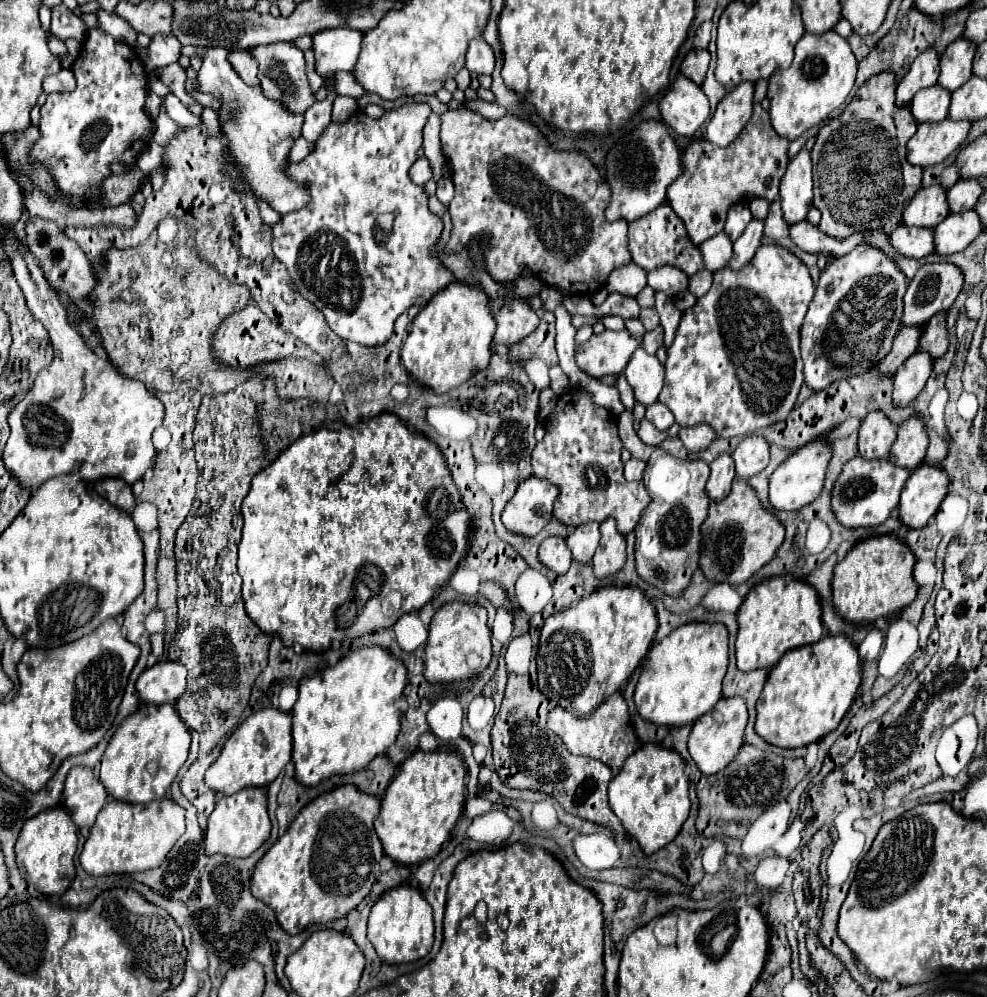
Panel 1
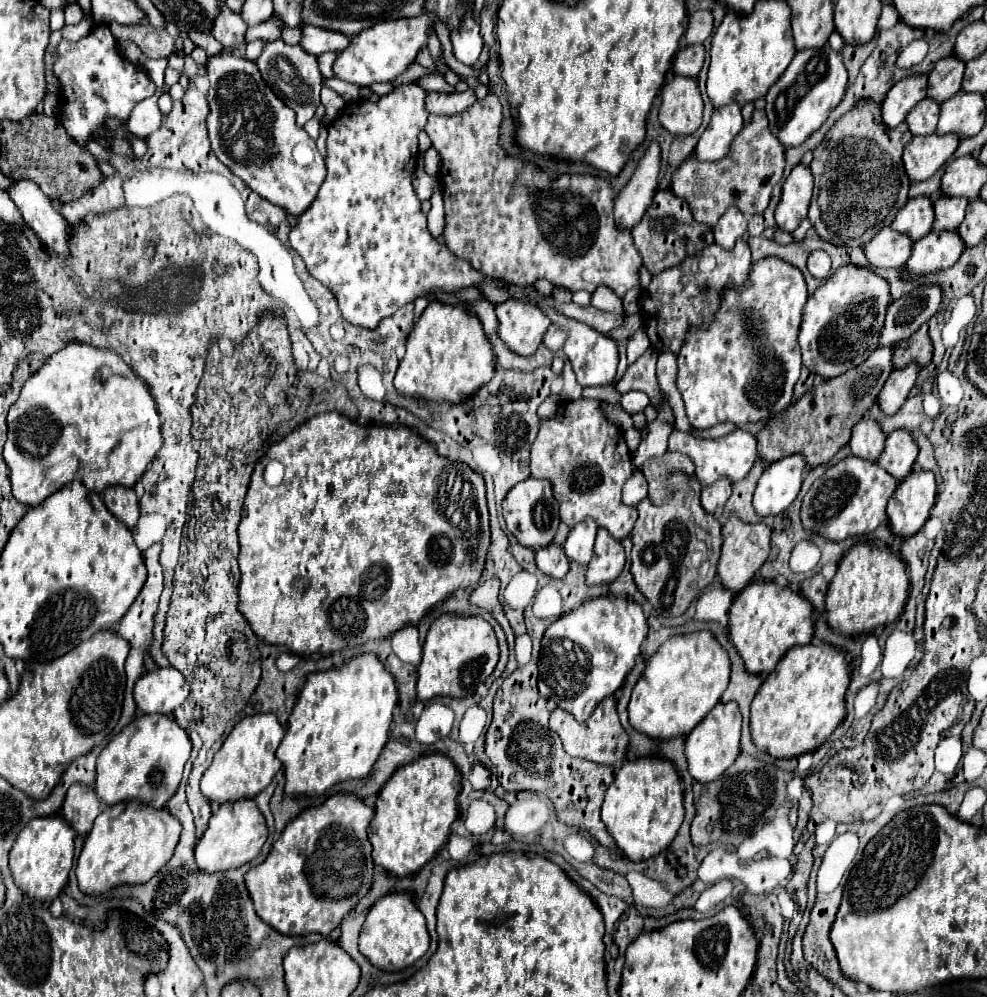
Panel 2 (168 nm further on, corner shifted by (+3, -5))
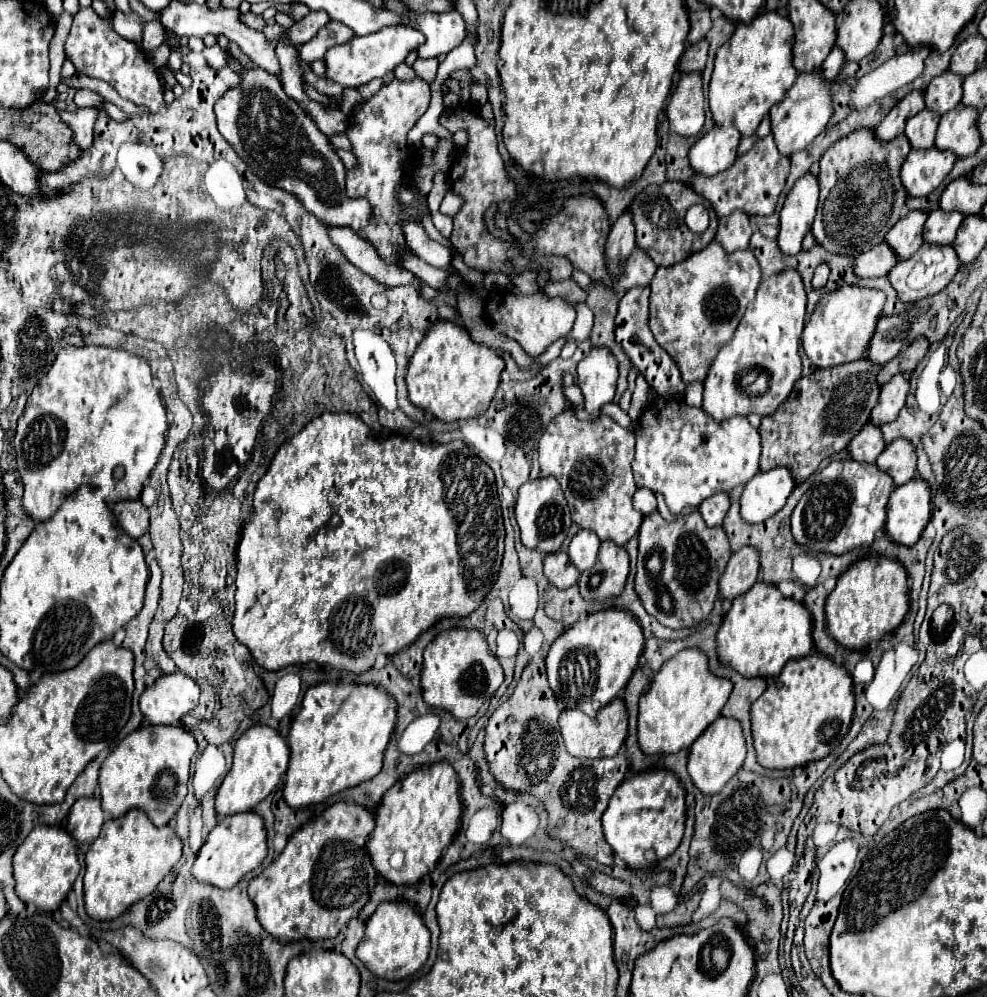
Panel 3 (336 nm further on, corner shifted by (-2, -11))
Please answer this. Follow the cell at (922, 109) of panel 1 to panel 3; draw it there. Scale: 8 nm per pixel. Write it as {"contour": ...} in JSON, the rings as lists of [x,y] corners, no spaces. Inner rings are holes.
{"contour":[[[919,111],[907,121],[905,135],[913,149],[929,149],[935,143],[935,133],[939,125],[939,115],[933,111]]]}

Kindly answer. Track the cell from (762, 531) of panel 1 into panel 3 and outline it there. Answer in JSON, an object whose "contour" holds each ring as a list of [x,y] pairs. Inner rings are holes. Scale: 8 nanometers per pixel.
{"contour":[[[741,547],[727,563],[727,569],[719,581],[719,591],[725,599],[735,599],[747,593],[759,573],[759,551],[755,547]]]}

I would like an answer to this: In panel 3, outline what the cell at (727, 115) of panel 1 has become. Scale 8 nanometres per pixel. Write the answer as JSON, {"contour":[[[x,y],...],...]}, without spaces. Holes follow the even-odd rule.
{"contour":[[[719,127],[709,129],[689,151],[689,161],[693,163],[693,171],[703,175],[717,175],[733,165],[737,159],[741,133],[737,127]]]}

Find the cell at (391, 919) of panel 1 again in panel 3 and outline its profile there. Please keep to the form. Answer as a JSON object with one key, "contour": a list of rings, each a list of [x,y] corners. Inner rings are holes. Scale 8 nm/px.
{"contour":[[[385,901],[369,917],[365,937],[357,947],[357,957],[367,965],[367,969],[387,981],[399,981],[415,971],[419,971],[429,955],[429,929],[425,927],[421,915],[407,903]]]}

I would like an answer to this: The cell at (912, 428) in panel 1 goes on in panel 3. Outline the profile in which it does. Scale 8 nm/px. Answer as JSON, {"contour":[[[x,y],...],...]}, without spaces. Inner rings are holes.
{"contour":[[[899,437],[893,443],[885,447],[885,451],[877,459],[877,467],[885,473],[889,473],[895,481],[895,485],[905,485],[915,477],[917,467],[917,455],[911,441]]]}

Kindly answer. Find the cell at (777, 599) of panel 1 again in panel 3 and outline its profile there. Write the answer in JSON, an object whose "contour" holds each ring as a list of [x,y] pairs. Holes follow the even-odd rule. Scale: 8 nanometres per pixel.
{"contour":[[[757,581],[749,593],[739,595],[717,633],[717,653],[723,663],[729,663],[741,675],[777,677],[789,659],[805,657],[813,649],[813,619],[807,607],[787,599],[775,585]]]}

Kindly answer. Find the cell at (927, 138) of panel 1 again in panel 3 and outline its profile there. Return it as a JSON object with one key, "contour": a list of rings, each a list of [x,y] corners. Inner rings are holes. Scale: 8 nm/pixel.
{"contour":[[[911,149],[903,167],[901,181],[911,197],[929,195],[953,169],[957,155],[953,151],[931,149]]]}

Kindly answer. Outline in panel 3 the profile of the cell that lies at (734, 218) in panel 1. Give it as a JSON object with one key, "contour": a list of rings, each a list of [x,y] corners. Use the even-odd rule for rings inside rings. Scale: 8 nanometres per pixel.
{"contour":[[[733,211],[729,217],[719,219],[715,239],[725,247],[725,251],[735,253],[739,249],[749,247],[751,235],[753,235],[753,223],[749,215],[745,215],[743,211]]]}

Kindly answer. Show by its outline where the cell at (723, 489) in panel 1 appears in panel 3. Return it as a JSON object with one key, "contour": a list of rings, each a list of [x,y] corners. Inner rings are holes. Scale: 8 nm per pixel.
{"contour":[[[717,493],[717,495],[709,497],[705,503],[701,503],[701,507],[699,507],[699,513],[707,527],[721,525],[727,511],[729,511],[729,495],[727,493]]]}

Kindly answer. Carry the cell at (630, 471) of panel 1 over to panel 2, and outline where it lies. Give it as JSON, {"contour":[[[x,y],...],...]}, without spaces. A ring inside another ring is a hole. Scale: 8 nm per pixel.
{"contour":[[[636,471],[636,473],[626,481],[626,485],[624,485],[622,501],[624,501],[626,505],[636,507],[636,505],[646,497],[646,493],[648,493],[648,483],[646,483],[646,479],[642,477],[642,473]]]}

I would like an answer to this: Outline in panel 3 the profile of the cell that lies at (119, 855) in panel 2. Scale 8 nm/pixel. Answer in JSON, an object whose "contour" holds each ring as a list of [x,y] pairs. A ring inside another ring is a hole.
{"contour":[[[131,809],[119,819],[109,819],[85,855],[85,911],[107,921],[119,917],[129,905],[153,893],[159,881],[181,859],[183,843],[171,825],[153,827],[143,811]]]}

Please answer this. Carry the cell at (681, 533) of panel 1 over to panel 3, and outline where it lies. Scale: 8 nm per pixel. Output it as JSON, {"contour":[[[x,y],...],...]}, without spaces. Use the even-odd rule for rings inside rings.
{"contour":[[[649,513],[639,529],[635,591],[649,615],[661,625],[693,627],[709,617],[729,555],[731,547],[723,527],[707,529],[699,513],[677,517],[671,523],[659,523],[659,513]]]}

